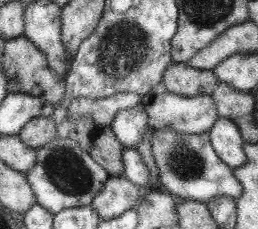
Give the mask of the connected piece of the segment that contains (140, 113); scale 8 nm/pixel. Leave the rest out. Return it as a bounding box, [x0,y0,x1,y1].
[112,103,148,149]

